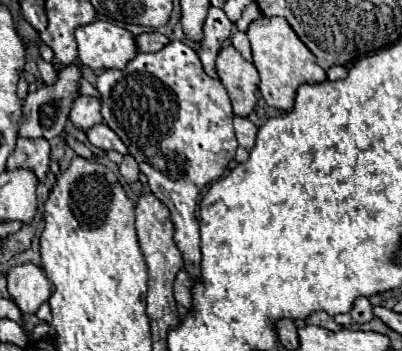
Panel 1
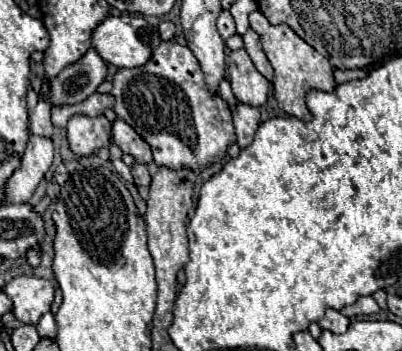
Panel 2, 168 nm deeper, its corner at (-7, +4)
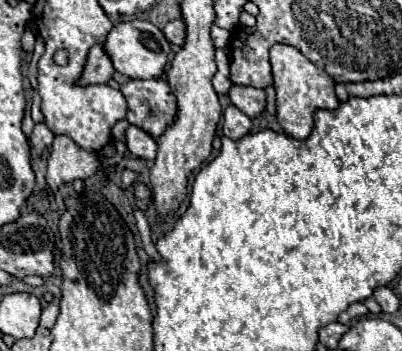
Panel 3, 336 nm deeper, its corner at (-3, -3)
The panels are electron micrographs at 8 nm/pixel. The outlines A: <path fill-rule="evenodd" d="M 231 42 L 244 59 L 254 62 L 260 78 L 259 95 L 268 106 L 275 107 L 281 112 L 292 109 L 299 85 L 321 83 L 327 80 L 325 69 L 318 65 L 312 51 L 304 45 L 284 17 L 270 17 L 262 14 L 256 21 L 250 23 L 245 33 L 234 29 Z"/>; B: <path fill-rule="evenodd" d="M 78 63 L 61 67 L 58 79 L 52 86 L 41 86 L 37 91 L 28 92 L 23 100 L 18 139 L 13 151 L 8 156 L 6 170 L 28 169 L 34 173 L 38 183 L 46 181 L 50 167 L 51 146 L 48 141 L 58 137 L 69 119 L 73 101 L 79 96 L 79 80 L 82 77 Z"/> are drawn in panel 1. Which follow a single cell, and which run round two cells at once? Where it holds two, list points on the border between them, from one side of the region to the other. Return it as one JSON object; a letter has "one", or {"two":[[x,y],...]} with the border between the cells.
{"A":{"two":[[246,32],[250,47],[253,61]]},"B":{"two":[[18,136],[32,139],[44,137],[48,140]]}}

